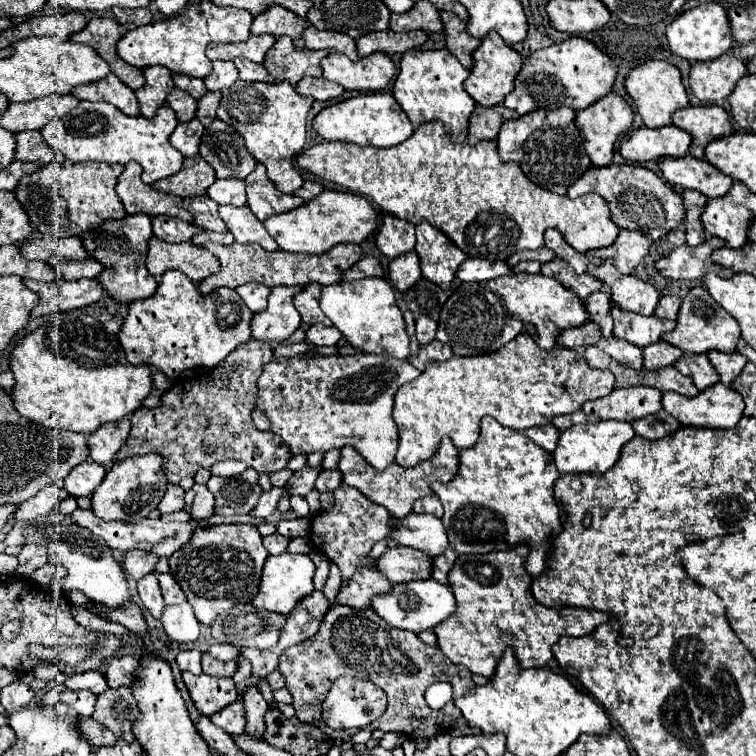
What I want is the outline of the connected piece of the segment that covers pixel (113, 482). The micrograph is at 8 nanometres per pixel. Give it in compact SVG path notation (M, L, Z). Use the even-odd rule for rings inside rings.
M152 453L114 463L114 467L106 473L104 481L92 493L92 511L104 521L116 521L116 519L130 523L142 521L152 509L156 509L160 497L164 495L164 487L168 483L164 479L160 463L162 459Z

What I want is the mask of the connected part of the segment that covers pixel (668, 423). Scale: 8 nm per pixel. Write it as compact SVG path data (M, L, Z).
M660 409L654 415L632 421L632 427L634 427L636 435L640 435L642 439L660 439L660 437L674 433L680 427L680 423L676 423L676 419L672 419L672 415L668 415L664 409Z

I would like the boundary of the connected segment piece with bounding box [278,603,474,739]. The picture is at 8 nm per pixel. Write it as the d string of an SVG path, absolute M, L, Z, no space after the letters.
M338 603L328 609L318 633L312 639L306 639L304 643L298 643L296 647L284 651L278 667L280 671L284 671L286 689L292 693L292 707L296 709L296 717L302 723L316 725L318 729L322 729L320 705L324 701L324 695L328 695L332 683L344 675L378 683L378 687L388 695L388 707L384 715L376 723L372 723L370 729L404 733L416 739L430 739L434 735L446 733L460 717L460 709L454 707L454 701L448 701L438 711L428 707L424 691L432 683L450 683L454 691L452 699L464 695L474 687L472 673L464 665L454 665L446 655L438 651L438 647L422 643L416 633L384 623L370 607L354 609Z

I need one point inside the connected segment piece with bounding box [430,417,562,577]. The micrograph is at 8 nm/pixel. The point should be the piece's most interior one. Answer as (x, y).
(503, 494)

